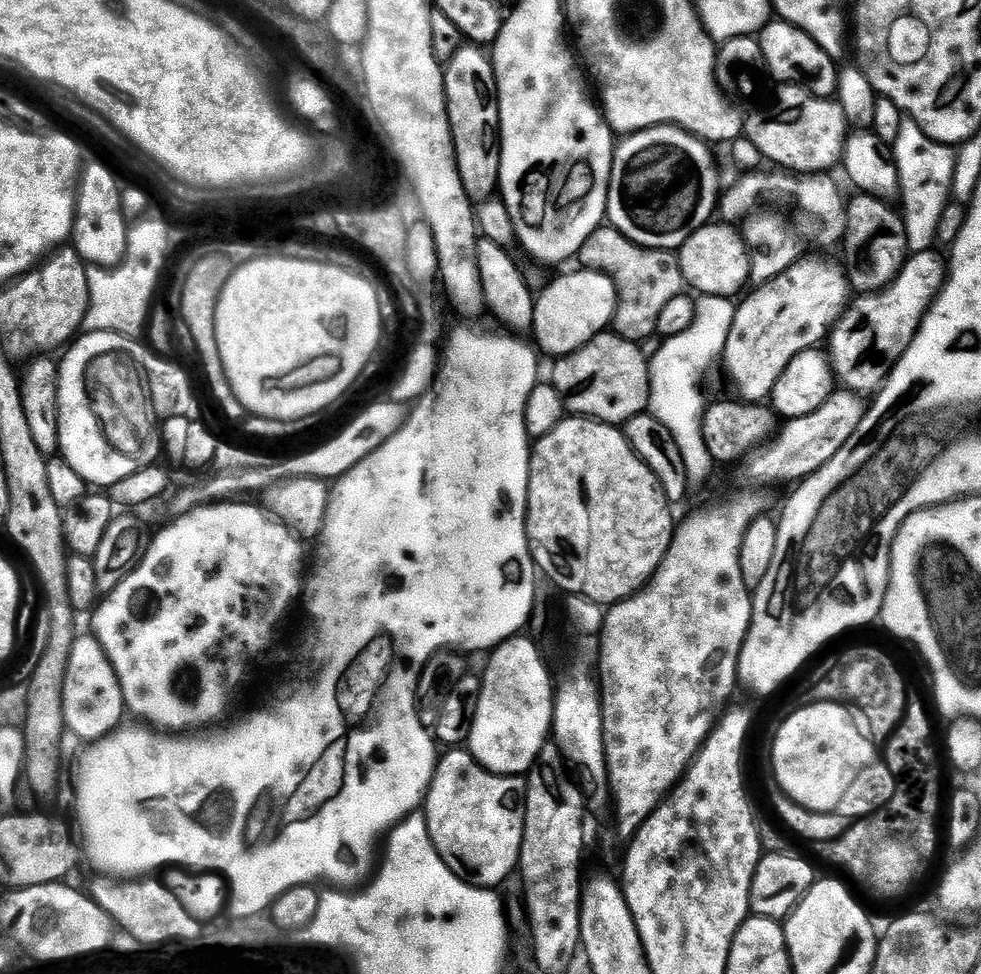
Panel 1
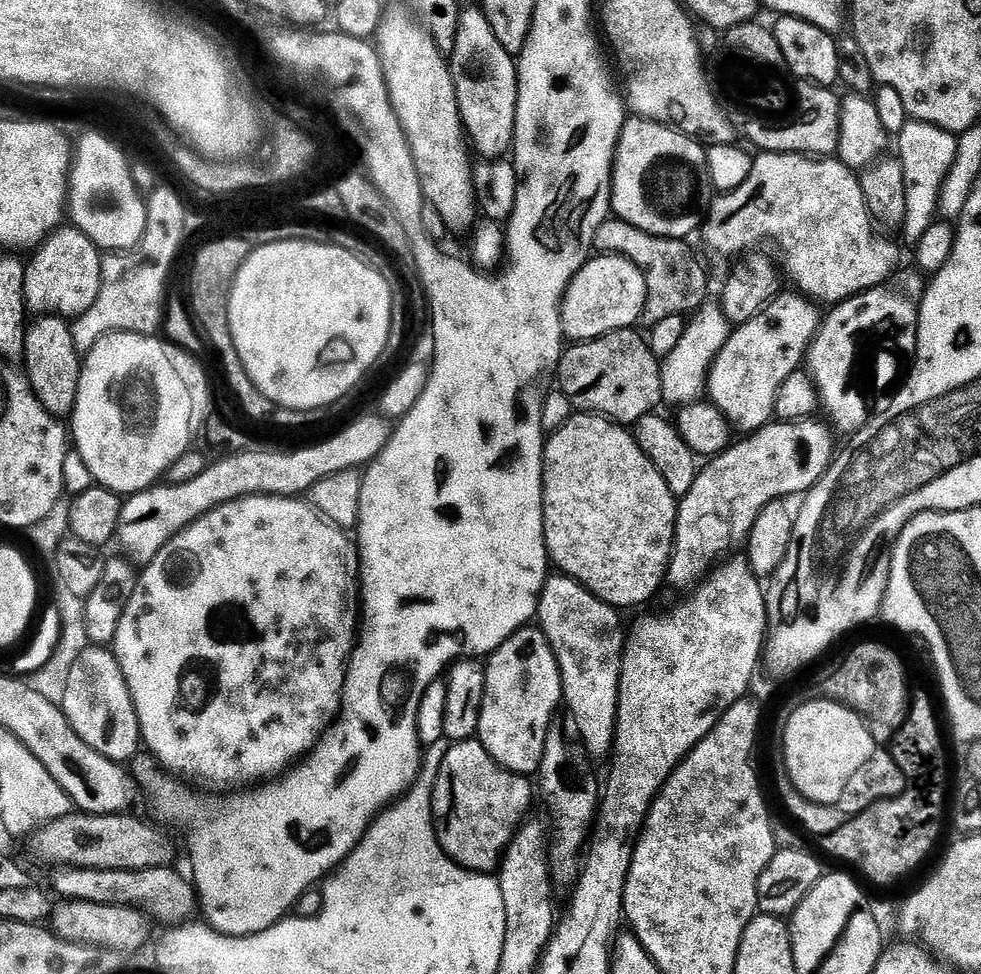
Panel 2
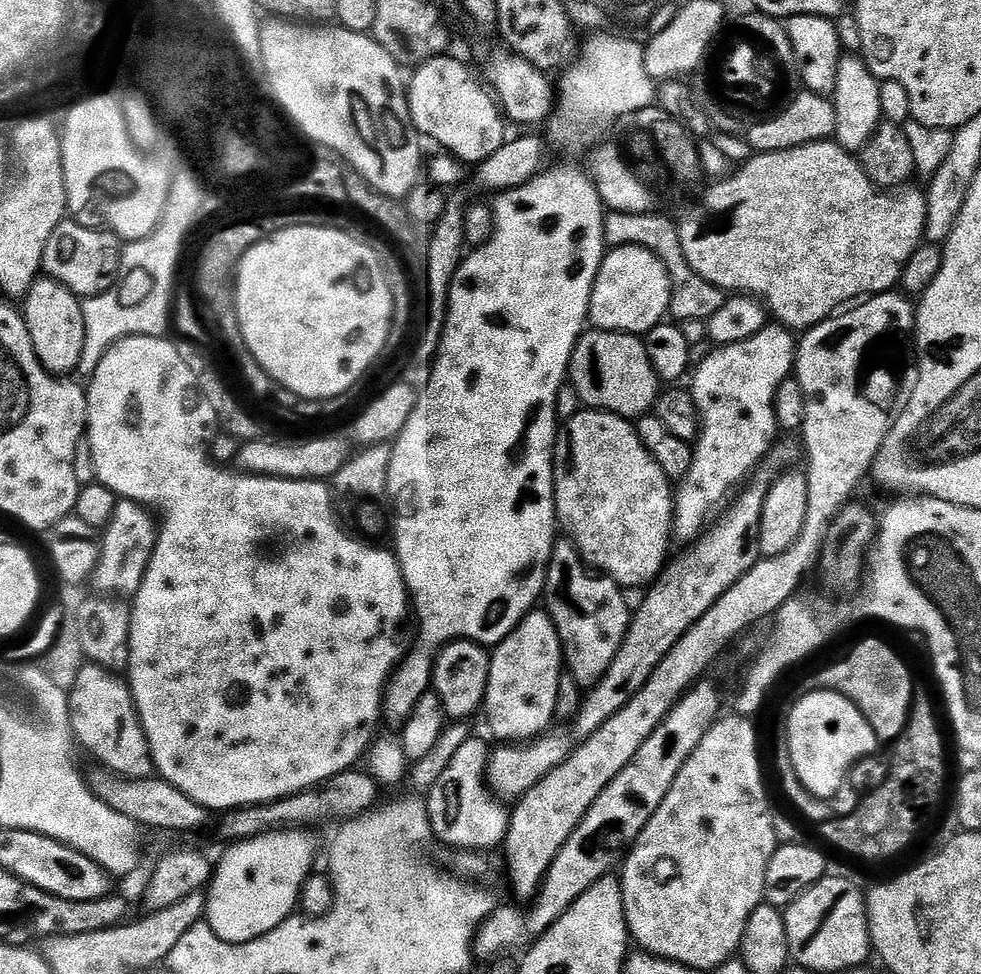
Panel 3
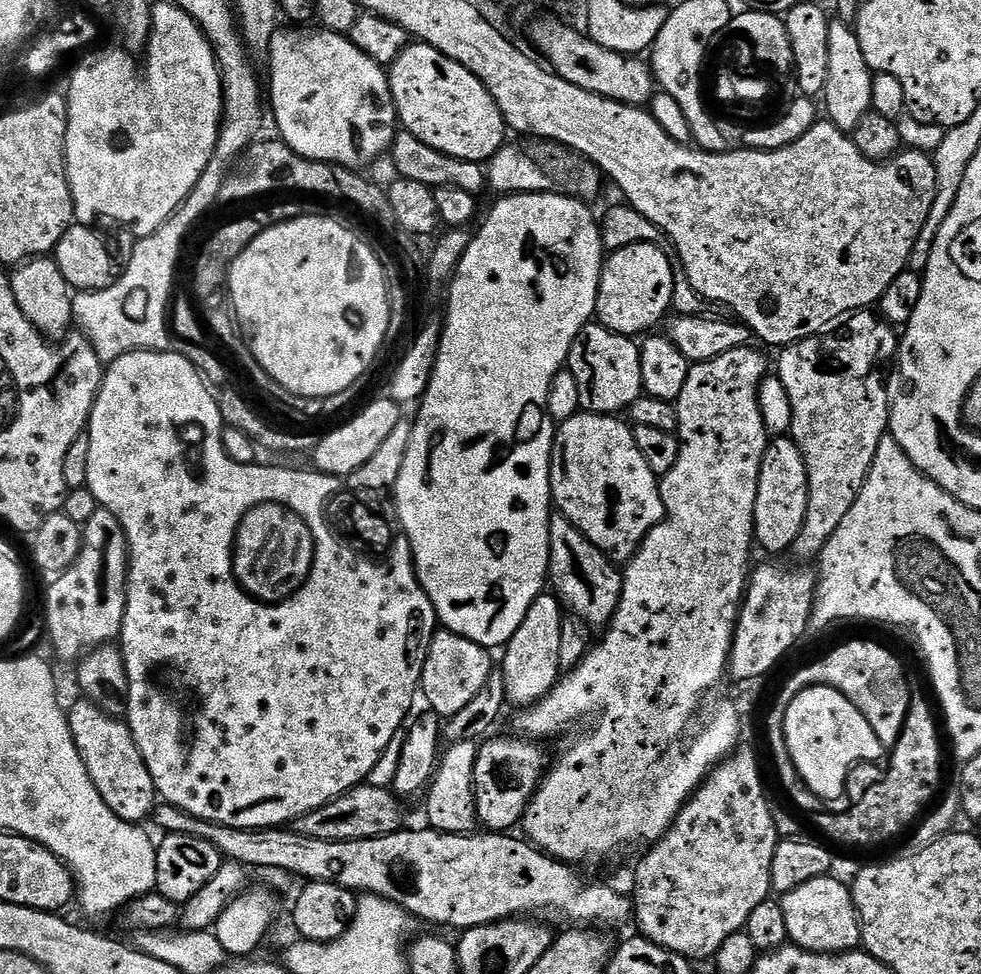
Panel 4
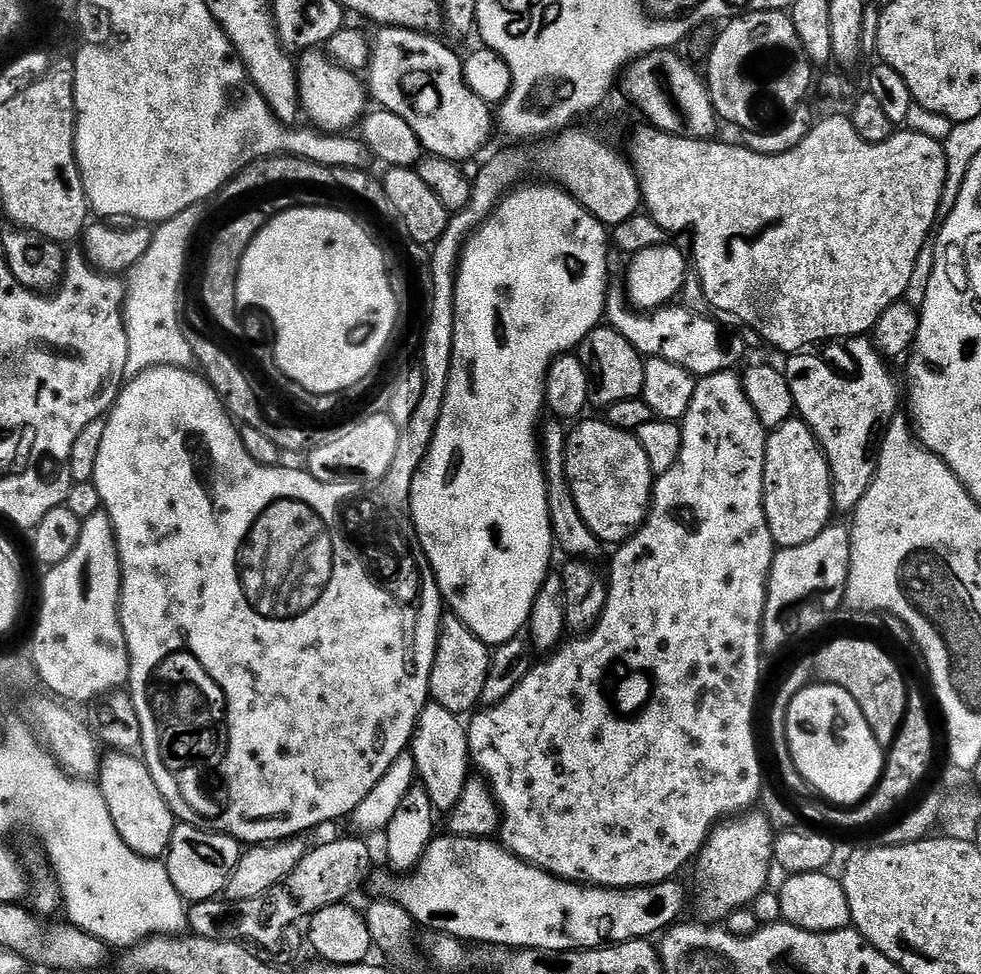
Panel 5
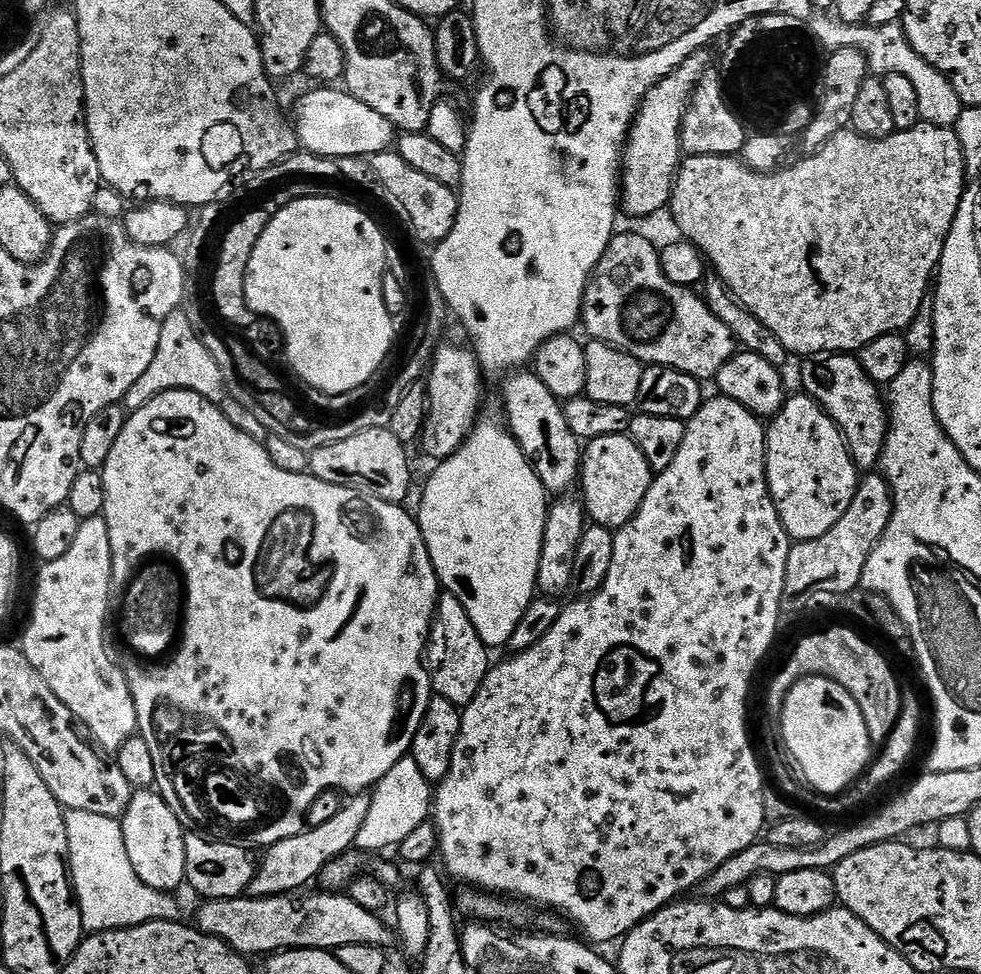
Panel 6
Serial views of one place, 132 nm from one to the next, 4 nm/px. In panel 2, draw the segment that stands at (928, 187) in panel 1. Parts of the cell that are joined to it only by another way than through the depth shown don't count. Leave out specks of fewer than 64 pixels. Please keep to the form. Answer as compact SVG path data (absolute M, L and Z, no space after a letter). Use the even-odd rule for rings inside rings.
M909 119L907 126L898 134L898 159L902 162L906 174L906 218L902 231L908 246L917 244L922 234L926 234L926 230L930 230L930 226L937 219L940 191L950 166L954 166L957 139L957 133L947 132L933 124L914 119Z

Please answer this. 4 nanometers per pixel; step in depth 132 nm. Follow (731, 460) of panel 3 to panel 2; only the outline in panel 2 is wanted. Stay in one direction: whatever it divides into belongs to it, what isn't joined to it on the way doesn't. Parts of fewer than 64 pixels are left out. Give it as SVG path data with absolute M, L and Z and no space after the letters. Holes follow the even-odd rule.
M802 294L784 295L777 295L776 299L768 301L759 314L750 318L750 322L739 325L731 333L708 372L706 392L711 403L715 404L733 429L741 428L744 434L757 432L773 419L782 382L786 382L786 378L790 378L790 374L794 374L805 363L812 340L822 323L821 309L813 301Z

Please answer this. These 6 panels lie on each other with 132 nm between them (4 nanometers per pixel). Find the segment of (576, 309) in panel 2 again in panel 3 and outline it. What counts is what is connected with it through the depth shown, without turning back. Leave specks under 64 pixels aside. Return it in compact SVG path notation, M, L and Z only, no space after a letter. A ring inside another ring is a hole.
M621 244L605 255L593 282L588 320L602 332L630 332L643 337L669 315L672 279L666 266L640 244Z

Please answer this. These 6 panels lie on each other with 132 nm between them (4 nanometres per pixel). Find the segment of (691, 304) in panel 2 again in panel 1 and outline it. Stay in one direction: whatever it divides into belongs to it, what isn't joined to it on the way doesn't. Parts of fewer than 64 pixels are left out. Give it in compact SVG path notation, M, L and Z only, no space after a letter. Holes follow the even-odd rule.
M598 229L590 234L590 238L586 238L578 260L579 263L584 263L581 265L585 269L595 270L597 266L602 266L602 272L606 272L606 258L612 258L612 278L623 292L622 305L614 322L616 335L637 342L644 342L647 336L655 337L658 314L662 314L662 310L674 298L683 296L686 292L686 279L679 255L663 248L643 248L617 229ZM614 260L618 264L614 264Z

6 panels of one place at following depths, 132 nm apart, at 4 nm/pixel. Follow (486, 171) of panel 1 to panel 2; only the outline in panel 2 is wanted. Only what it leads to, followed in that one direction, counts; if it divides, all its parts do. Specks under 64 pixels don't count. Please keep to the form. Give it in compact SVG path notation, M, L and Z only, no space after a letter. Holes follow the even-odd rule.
M479 7L461 11L450 67L456 101L475 151L477 148L484 156L500 156L507 148L509 151L516 139L516 99L520 93L518 64L513 53L498 42L487 16Z

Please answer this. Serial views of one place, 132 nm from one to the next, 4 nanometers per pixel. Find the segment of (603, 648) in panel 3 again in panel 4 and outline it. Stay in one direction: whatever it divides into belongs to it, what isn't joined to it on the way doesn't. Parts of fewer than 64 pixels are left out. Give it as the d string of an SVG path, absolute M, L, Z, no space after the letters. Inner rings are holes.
M565 516L551 517L549 526L548 573L550 588L561 605L588 624L603 629L616 615L620 596L624 593L624 578L621 569L600 551L571 524Z

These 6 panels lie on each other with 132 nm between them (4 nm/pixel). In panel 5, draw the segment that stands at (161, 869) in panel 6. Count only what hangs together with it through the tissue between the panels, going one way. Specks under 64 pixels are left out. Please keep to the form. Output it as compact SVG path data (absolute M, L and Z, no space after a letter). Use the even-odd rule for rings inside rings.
M109 751L100 762L98 787L122 842L148 860L167 857L172 832L178 821L170 806L166 806L166 798L162 798L162 790L158 790L143 759L131 751Z

